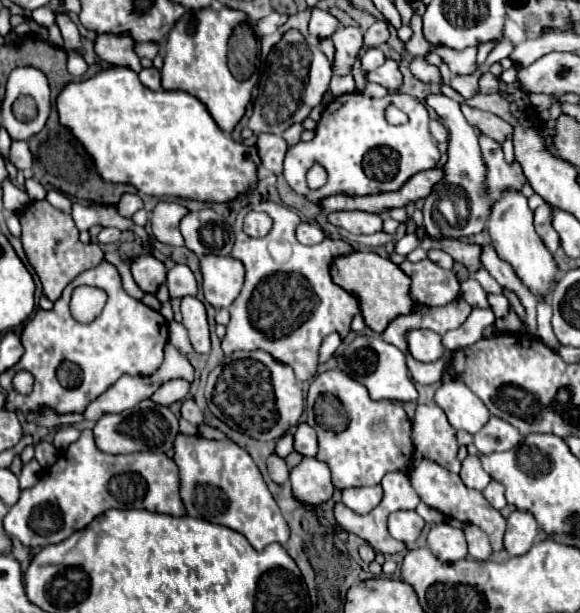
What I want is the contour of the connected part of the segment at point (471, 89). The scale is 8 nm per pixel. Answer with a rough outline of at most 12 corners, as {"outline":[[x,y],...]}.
{"outline":[[482,63],[472,74],[457,75],[450,86],[464,98],[479,92],[479,79],[489,67]]}

